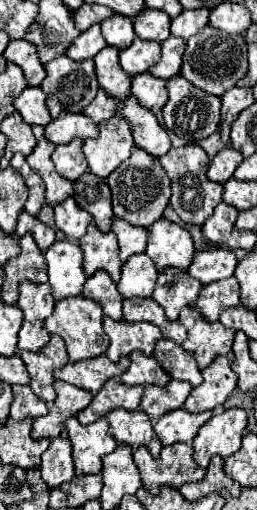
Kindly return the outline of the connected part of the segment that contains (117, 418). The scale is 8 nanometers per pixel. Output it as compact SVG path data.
M117 408L117 410L111 410L107 414L107 418L111 424L111 434L115 436L115 440L119 444L127 444L133 448L147 446L153 458L161 452L163 444L157 438L153 424L151 424L149 416L145 416L145 412Z

